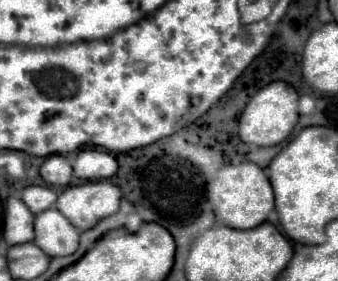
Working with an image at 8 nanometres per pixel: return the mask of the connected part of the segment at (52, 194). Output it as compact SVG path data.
M32 185L22 191L22 201L28 205L28 209L32 209L34 215L42 213L44 209L52 209L56 205L56 197L58 193L54 189L40 185Z

